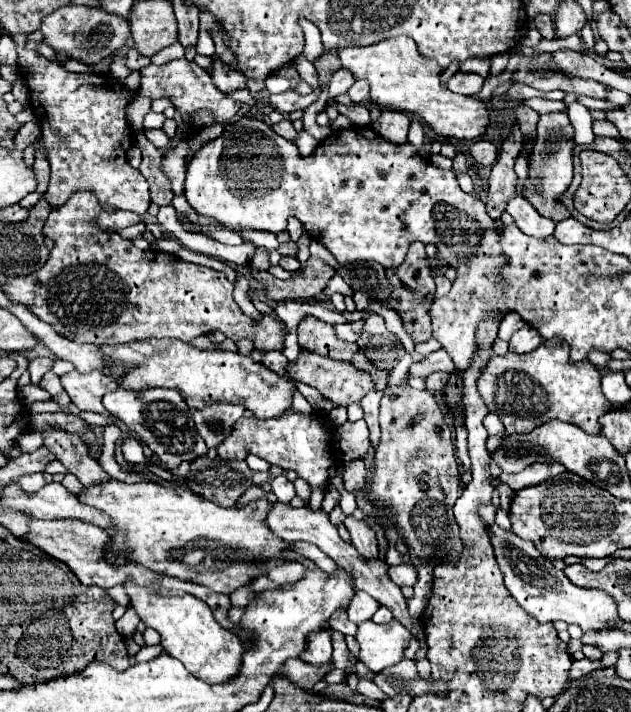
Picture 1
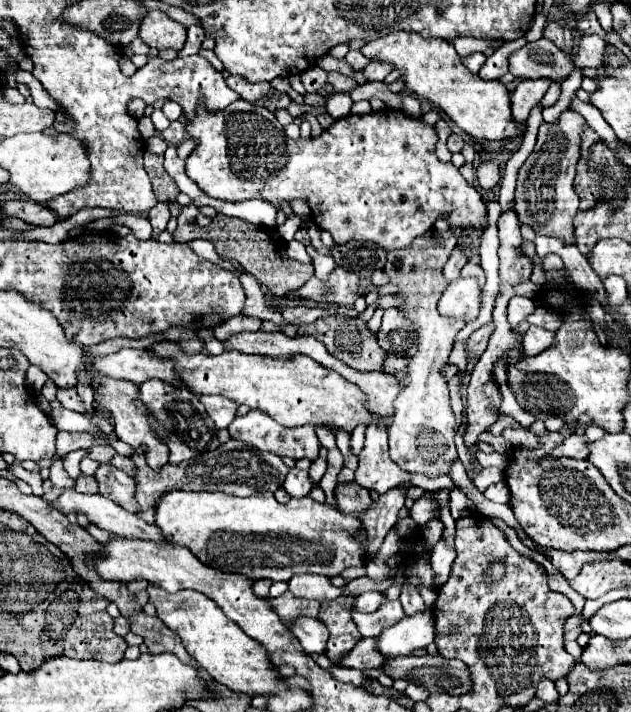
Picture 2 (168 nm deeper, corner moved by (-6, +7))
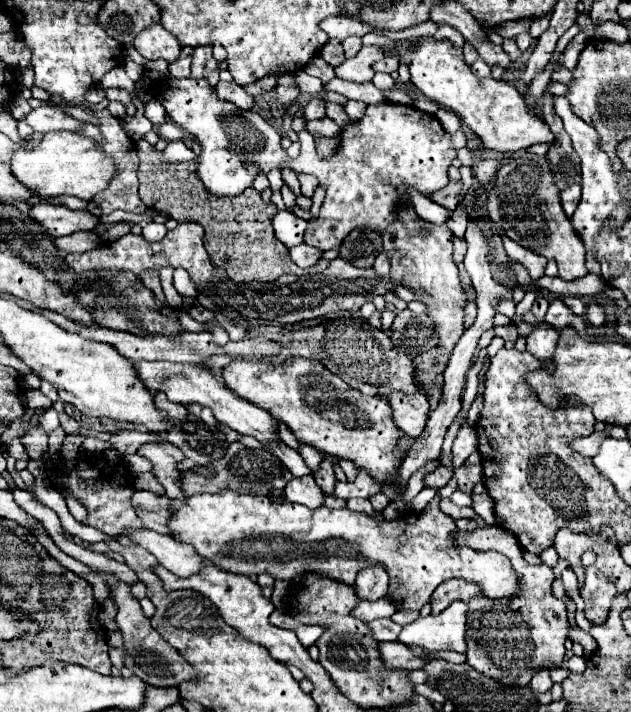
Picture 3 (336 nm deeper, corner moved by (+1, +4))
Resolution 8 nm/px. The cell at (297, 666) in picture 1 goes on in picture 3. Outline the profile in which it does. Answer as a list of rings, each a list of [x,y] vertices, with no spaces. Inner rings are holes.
[[[382,642],[380,652],[382,652],[382,662],[388,668],[400,668],[400,670],[418,670],[424,666],[424,662],[430,660],[430,652],[416,656],[408,646],[400,642]]]

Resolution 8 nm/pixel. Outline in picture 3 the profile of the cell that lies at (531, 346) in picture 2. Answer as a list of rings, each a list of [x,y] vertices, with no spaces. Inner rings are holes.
[[[536,328],[526,338],[528,340],[526,350],[530,354],[542,358],[542,360],[552,358],[554,350],[556,350],[556,344],[558,344],[558,336],[560,336],[560,330],[556,330],[556,328]]]

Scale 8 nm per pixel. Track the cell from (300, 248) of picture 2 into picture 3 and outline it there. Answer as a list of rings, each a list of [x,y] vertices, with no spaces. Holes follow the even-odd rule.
[[[298,244],[298,246],[290,248],[290,256],[300,268],[310,268],[310,266],[318,264],[318,260],[322,258],[322,252],[318,248],[314,248],[314,246]]]

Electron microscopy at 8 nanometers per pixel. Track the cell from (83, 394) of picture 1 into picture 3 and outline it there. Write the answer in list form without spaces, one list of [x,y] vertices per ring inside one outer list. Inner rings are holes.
[[[160,442],[144,446],[138,454],[154,464],[154,474],[160,480],[160,484],[166,488],[166,496],[184,504],[188,498],[180,488],[182,472],[178,470],[178,462],[184,460],[184,452],[180,452],[180,448],[172,446],[170,442]]]

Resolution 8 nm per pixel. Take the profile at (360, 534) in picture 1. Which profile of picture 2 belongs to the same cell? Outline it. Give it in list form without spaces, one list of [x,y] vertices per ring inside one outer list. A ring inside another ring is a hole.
[[[355,481],[345,483],[335,489],[335,497],[337,497],[337,505],[343,515],[353,515],[359,521],[363,521],[363,513],[367,513],[369,505],[371,505],[371,497],[369,497],[367,489],[363,489]]]

